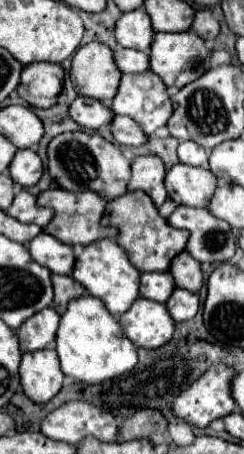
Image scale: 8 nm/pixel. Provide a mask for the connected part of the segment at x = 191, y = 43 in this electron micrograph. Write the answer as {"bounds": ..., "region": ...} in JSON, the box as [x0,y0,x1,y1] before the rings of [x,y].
{"bounds":[151,31,211,89],"region":[[[183,31],[183,33],[157,33],[151,43],[151,71],[161,77],[165,87],[181,89],[183,85],[195,81],[201,77],[207,69],[211,69],[209,51],[205,49],[205,41],[197,37],[195,33]]]}

